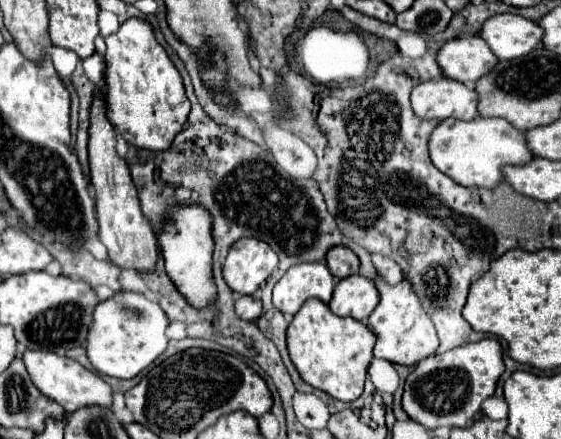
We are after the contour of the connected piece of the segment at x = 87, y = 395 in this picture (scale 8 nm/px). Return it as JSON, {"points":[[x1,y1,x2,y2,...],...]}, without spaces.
{"points":[[27,349,23,353,23,363,29,371,29,377,33,381,33,385,47,395,51,401,59,403,67,413,85,407,85,405,101,405,101,407,109,407,113,397,111,397,111,387,93,371,83,369,81,363,65,357,65,355,57,355,53,351,31,351]]}

